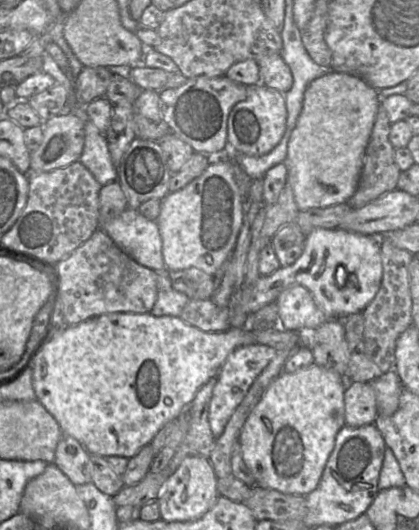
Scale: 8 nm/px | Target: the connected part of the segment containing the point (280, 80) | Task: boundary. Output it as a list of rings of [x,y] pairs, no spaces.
[[[280,54],[268,55],[256,62],[260,72],[260,83],[281,93],[291,89],[293,76]]]

